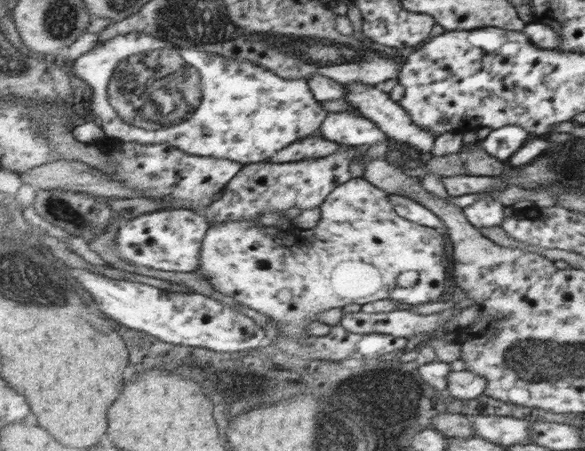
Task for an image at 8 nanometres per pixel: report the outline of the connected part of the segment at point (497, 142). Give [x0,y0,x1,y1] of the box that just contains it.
[482,125,534,161]

